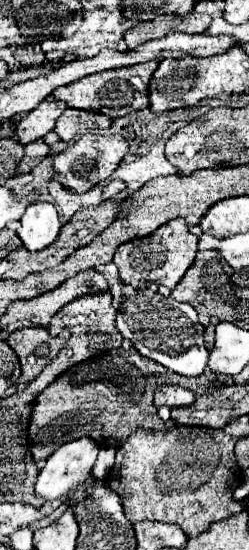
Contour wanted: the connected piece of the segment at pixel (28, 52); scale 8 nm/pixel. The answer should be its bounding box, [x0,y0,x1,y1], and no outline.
[16,45,44,67]

